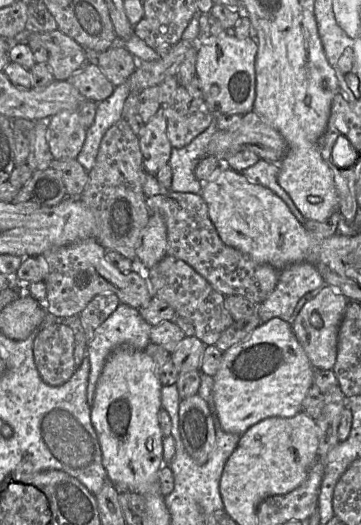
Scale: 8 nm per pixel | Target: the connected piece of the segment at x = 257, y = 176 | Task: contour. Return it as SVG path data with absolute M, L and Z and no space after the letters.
M260 159L256 164L240 173L246 176L251 182L260 184L274 192L287 204L296 219L305 226L306 219L296 207L288 193L278 183L278 163Z

